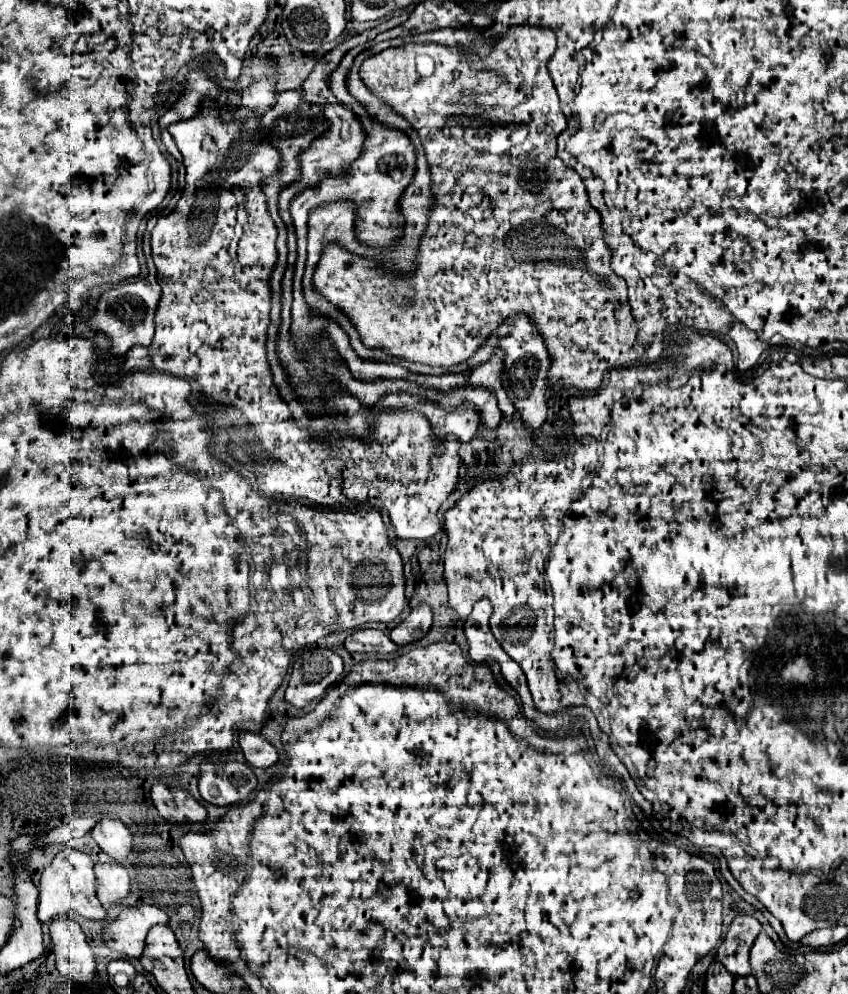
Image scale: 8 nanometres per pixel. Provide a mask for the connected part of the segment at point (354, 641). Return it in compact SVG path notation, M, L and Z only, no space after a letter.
M360 628L354 631L351 637L347 637L344 646L350 653L395 653L397 645L379 629Z

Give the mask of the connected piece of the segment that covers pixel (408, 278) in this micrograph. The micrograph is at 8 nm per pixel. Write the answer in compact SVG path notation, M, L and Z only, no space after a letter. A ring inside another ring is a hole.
M521 25L521 27L513 27L505 37L501 37L493 45L493 51L495 53L503 53L503 57L489 59L489 65L487 65L489 69L483 69L483 65L479 65L479 57L475 57L475 55L461 53L457 47L443 47L443 45L429 43L429 41L427 43L405 43L401 47L391 47L391 49L385 49L385 51L381 51L377 55L367 57L361 63L359 77L365 83L365 87L375 97L379 97L381 101L385 101L393 111L397 111L403 119L407 119L407 123L419 133L419 139L421 139L421 143L425 147L425 157L427 157L427 163L429 163L429 171L431 171L431 193L433 193L433 203L429 205L429 223L427 223L427 227L425 227L425 231L421 235L419 251L417 251L417 257L415 257L415 269L413 271L393 271L393 269L387 269L387 267L379 267L371 259L365 259L365 257L359 257L355 253L349 253L337 241L329 241L325 245L323 253L321 253L321 259L319 259L317 269L313 273L313 287L315 287L315 291L321 297L325 297L343 315L349 317L349 321L359 331L361 343L365 347L369 347L369 349L383 349L391 357L399 357L399 359L411 361L411 363L425 363L425 365L431 365L431 367L453 367L453 365L465 363L469 357L473 357L475 351L485 345L485 341L489 339L489 335L499 325L505 323L505 319L511 319L511 317L515 317L518 313L524 312L531 319L531 323L537 327L539 335L543 337L543 341L547 345L547 351L549 351L549 357L551 357L551 369L547 371L547 383L553 385L555 389L557 387L565 387L565 389L577 389L577 391L583 391L583 393L585 391L595 391L599 387L601 379L604 379L605 374L610 369L621 367L622 365L630 365L630 363L642 357L645 347L637 343L639 325L637 325L637 321L631 315L626 281L616 275L615 271L611 269L613 251L611 251L611 247L607 246L605 235L601 233L603 231L601 229L601 215L591 207L581 177L575 171L571 171L571 168L565 166L563 161L557 158L557 153L553 153L553 151L557 151L557 137L567 127L567 121L565 115L561 112L559 97L557 91L555 91L553 79L551 79L549 69L547 69L547 63L553 57L555 49L557 49L557 39L555 39L555 33L551 29ZM491 69L497 71L497 73L503 73L503 85L497 87L497 91L495 91L495 105L503 109L503 117L501 117L501 111L497 111L497 107L495 107L495 121L499 121L499 123L501 121L503 123L511 123L510 125L512 126L509 126L511 128L511 142L527 140L527 149L523 149L523 151L535 149L535 145L531 145L531 141L537 141L539 149L543 149L541 153L527 153L527 173L523 173L521 169L517 171L521 149L519 151L511 151L511 157L507 157L507 155L475 157L475 151L469 145L465 147L465 143L457 141L457 137L447 137L447 129L445 127L447 127L447 117L451 117L451 113L485 115L485 113L475 113L475 109L471 109L471 93L479 93L479 89L495 89L495 85L499 85L499 77L495 77L495 73L491 73ZM539 165L546 165L547 181L539 181L539 177L535 177L535 173L539 173ZM503 265L509 265L507 273L503 273Z

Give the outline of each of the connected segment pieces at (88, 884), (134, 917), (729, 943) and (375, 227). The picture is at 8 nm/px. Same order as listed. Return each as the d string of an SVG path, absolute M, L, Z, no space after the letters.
M63 849L49 867L43 869L41 873L41 883L39 883L39 921L45 923L51 917L57 917L61 913L67 911L75 911L85 919L93 919L93 921L105 921L107 919L107 911L103 909L103 905L97 899L95 893L97 887L97 877L93 871L93 861L89 855L77 851L77 849Z
M125 907L123 913L105 925L105 943L129 959L141 959L147 949L147 933L153 925L169 925L169 915L161 907Z
M739 915L733 919L721 949L717 949L717 957L723 967L733 975L749 975L749 949L753 939L759 935L761 923L755 917Z
M349 51L337 69L333 69L329 73L329 89L331 93L345 105L345 107L351 107L351 111L357 115L357 121L361 123L363 131L365 131L365 141L363 141L363 149L361 149L361 155L353 161L353 165L349 165L341 175L331 175L327 173L325 179L323 179L323 185L319 187L309 187L309 189L303 189L301 193L297 193L293 199L291 199L291 205L289 205L289 213L291 213L291 219L293 219L293 225L295 225L295 235L297 235L297 263L295 263L295 275L293 275L293 289L301 285L301 275L303 275L303 267L305 267L305 259L307 259L307 211L313 209L313 207L319 207L323 203L329 203L329 201L337 201L337 199L351 199L357 203L357 237L361 241L365 241L367 245L373 245L373 247L387 247L393 239L397 239L403 231L403 217L399 215L395 203L399 199L399 195L403 193L403 189L411 183L411 177L413 177L413 171L415 171L415 149L413 145L409 143L409 139L405 137L405 133L399 133L399 131L393 131L393 129L387 129L375 121L369 119L369 115L363 111L361 103L357 103L345 89L343 85L343 77L347 75L351 63L353 63L353 57L357 55L359 51Z

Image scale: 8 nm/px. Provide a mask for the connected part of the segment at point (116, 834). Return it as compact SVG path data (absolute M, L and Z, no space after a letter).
M101 819L91 835L109 857L129 857L129 853L133 851L135 835L121 819Z

